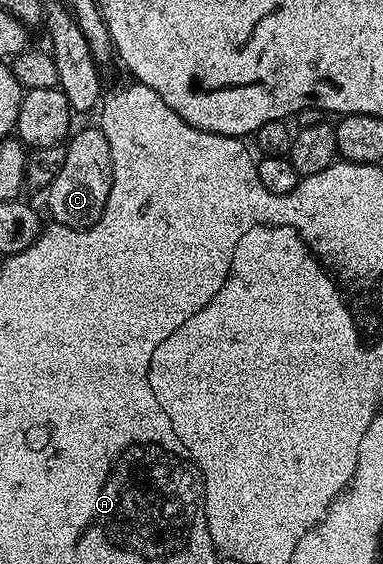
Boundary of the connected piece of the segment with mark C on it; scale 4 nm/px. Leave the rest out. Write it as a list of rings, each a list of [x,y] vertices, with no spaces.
[[[98,128],[78,130],[67,139],[66,164],[62,164],[62,169],[54,176],[46,195],[48,194],[48,210],[52,213],[51,221],[75,230],[86,230],[104,215],[106,200],[110,196],[112,145]]]

